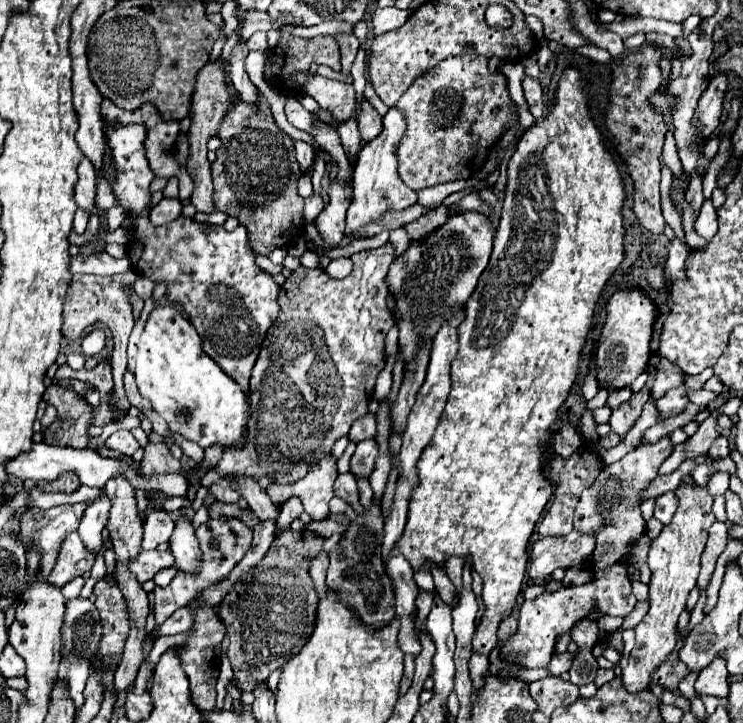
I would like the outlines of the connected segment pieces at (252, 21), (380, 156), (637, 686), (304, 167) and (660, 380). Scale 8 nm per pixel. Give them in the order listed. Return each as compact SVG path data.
M236 7L236 19L240 21L240 31L242 31L242 39L248 41L252 37L252 33L256 31L270 31L270 29L280 29L284 25L300 25L290 13L282 13L278 19L270 17L266 11L246 11L244 15L238 13L238 7Z
M394 107L384 117L384 131L378 135L378 139L366 143L362 151L358 153L358 161L354 167L354 199L346 211L346 225L356 231L372 221L376 221L380 215L388 211L402 211L404 207L410 207L418 201L418 193L406 187L398 175L398 163L394 155L394 145L402 139L402 131L406 131L406 123Z
M680 485L676 489L680 505L674 513L672 523L664 525L662 533L652 541L648 565L652 569L650 581L650 611L636 627L636 645L630 653L628 665L622 669L622 681L628 691L642 691L648 689L654 669L666 661L670 651L676 645L678 633L678 615L686 607L686 597L694 589L698 573L700 573L700 557L706 547L708 529L716 521L712 513L712 499L702 499L702 487Z
M296 141L296 159L298 159L298 165L300 165L300 173L302 173L302 175L312 173L314 151L312 151L312 147L310 147L308 143Z
M660 359L660 365L658 365L658 371L656 371L656 379L654 379L654 385L650 389L650 397L652 401L660 399L668 389L674 389L678 385L682 385L682 371L678 371L678 367L674 367L670 361L666 359Z

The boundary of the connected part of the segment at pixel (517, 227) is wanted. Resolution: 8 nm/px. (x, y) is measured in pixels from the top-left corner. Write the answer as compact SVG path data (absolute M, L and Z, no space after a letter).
M566 69L560 83L558 91L554 97L554 105L546 119L536 121L518 141L516 153L512 155L508 163L508 185L506 185L506 195L504 195L504 209L502 209L502 219L494 237L494 249L490 263L486 271L480 275L478 287L474 289L474 295L466 303L466 319L458 325L458 355L456 361L452 363L452 391L446 399L446 407L442 411L440 423L436 427L434 439L422 451L422 457L418 461L418 475L420 475L420 485L414 489L414 499L410 501L410 511L408 511L408 523L404 527L402 537L398 539L396 547L392 549L390 555L402 553L408 563L412 565L412 571L430 571L432 563L442 567L446 565L446 559L456 555L456 557L472 557L472 567L474 571L482 577L484 589L484 605L486 611L480 619L480 625L476 627L474 633L474 647L472 647L472 659L470 659L470 677L476 689L484 685L484 677L490 673L490 653L496 647L496 631L500 623L512 613L516 597L520 593L524 575L526 575L526 555L528 555L528 539L534 531L534 525L544 511L544 505L552 497L552 487L542 475L542 463L546 461L546 443L550 441L550 425L556 421L556 413L564 399L568 397L570 387L574 385L576 373L578 373L578 359L582 345L586 341L586 335L592 327L592 317L594 317L594 307L596 301L600 299L600 293L614 273L614 269L622 263L624 259L624 227L622 227L622 205L624 205L624 183L618 173L618 167L606 149L600 131L596 129L594 121L590 119L588 113L588 95L582 91L586 85L584 75L578 69Z

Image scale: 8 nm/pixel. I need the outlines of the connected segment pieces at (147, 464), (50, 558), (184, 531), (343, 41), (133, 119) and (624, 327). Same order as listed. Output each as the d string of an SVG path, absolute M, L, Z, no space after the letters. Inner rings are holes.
M148 443L144 449L142 459L142 471L158 471L158 473L170 473L170 471L182 471L182 463L174 459L166 445L162 443Z
M86 501L86 503L76 503L76 505L60 505L60 507L52 507L48 511L42 511L38 507L32 507L32 509L26 509L26 513L22 515L20 519L20 535L22 535L22 543L26 547L36 547L40 557L42 557L42 563L38 567L42 579L48 579L54 563L56 563L56 557L58 557L58 551L66 539L66 535L70 531L76 531L78 529L78 523L84 515L84 511L88 509L88 505L92 505L92 501Z
M182 517L176 523L176 529L170 537L170 551L176 557L176 567L182 571L190 571L190 567L198 567L198 539L194 539L192 523Z
M338 33L334 35L338 47L340 47L340 53L342 53L342 73L348 75L350 73L350 67L352 67L352 61L358 53L358 47L360 47L360 41L356 39L354 33Z
M106 99L102 101L102 117L104 117L108 123L120 121L120 123L140 123L140 125L146 125L146 127L148 127L148 137L146 137L144 147L146 147L146 155L148 155L148 161L150 161L150 167L152 167L154 175L156 175L156 177L166 177L166 179L176 176L179 183L179 199L184 201L191 197L195 188L194 182L187 169L180 167L180 165L176 163L174 156L174 145L176 143L176 137L178 137L178 131L180 131L178 123L162 123L162 117L158 115L158 111L156 111L154 105L144 105L144 107L140 107L138 111L130 113L130 111L118 109L112 101L106 101Z
M624 289L616 291L606 305L606 321L596 349L596 369L600 387L620 389L630 385L646 367L650 357L650 339L652 339L652 323L654 323L654 305L640 289Z

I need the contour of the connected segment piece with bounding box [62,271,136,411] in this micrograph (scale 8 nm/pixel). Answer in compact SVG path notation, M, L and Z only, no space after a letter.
M126 271L120 275L112 275L112 277L100 277L100 275L74 275L68 287L68 297L64 303L64 325L62 325L62 335L66 339L78 339L86 333L86 329L90 325L94 325L96 321L106 323L110 329L114 340L114 353L110 359L112 367L112 375L114 382L114 407L118 411L128 411L130 403L126 399L124 391L124 373L127 369L127 346L128 337L132 333L134 327L134 319L132 319L132 305L130 305L130 297L126 295L126 291L130 291L134 287L136 281L136 273L134 271Z

